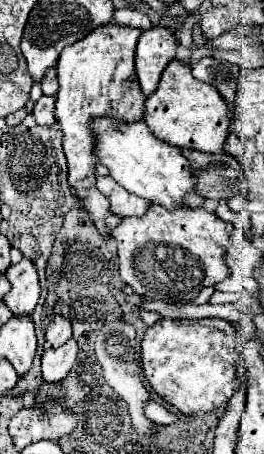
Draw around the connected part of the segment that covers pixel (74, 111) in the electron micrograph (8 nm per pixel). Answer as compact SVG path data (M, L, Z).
M105 23L105 27L97 27L97 31L91 31L85 39L65 47L61 51L59 61L57 61L59 91L57 91L55 115L57 115L57 121L61 123L61 129L63 129L63 149L65 149L67 163L69 163L69 183L73 189L77 189L77 195L81 197L85 211L91 215L99 233L105 237L109 237L109 233L105 231L105 217L109 215L109 201L95 187L97 159L93 153L93 135L89 131L89 121L93 115L111 115L111 117L123 119L123 121L143 119L145 95L141 93L141 87L137 83L137 75L135 75L135 47L137 47L137 39L141 33L143 31L135 29L135 27L121 27L119 23Z

